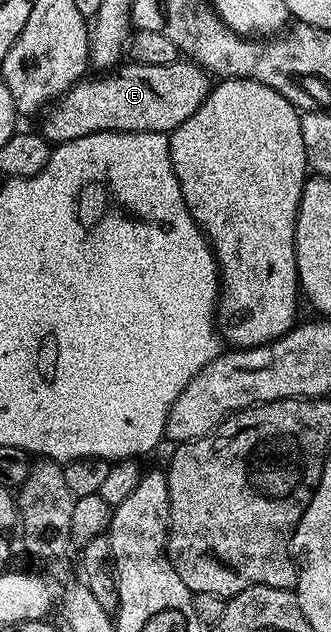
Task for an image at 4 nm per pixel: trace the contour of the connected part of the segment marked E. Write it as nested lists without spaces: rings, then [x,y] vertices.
[[[179,61],[168,65],[143,65],[133,62],[132,67],[121,66],[113,73],[106,73],[103,79],[83,78],[66,92],[54,100],[52,106],[45,112],[41,134],[50,140],[51,144],[67,143],[73,139],[83,139],[86,135],[98,135],[103,131],[160,131],[169,133],[175,131],[210,95],[212,79],[203,68],[193,61]]]

